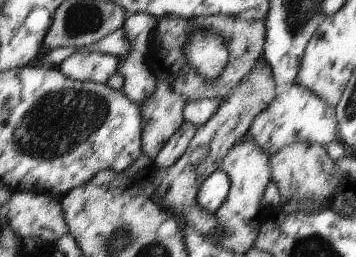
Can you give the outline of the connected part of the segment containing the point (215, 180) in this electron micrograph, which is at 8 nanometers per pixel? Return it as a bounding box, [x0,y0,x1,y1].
[199,169,231,214]

